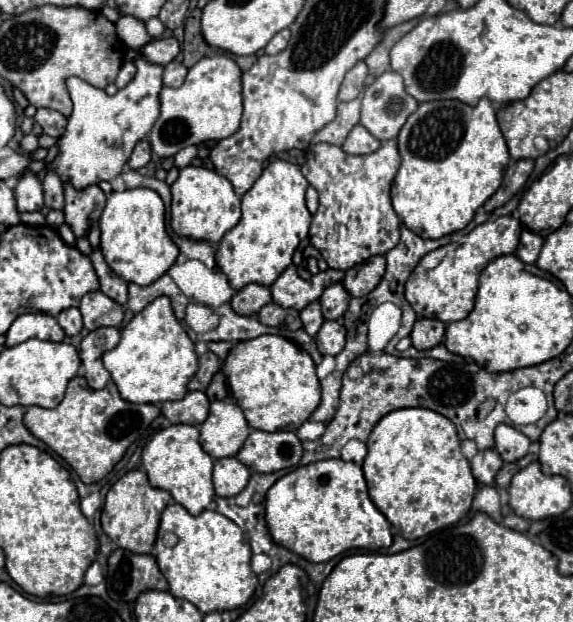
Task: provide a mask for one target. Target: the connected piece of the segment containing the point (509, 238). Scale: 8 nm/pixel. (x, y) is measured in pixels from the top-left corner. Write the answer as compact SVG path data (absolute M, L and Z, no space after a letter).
M498 217L478 225L468 234L468 243L461 244L454 251L448 247L434 249L420 259L410 279L406 281L406 301L420 317L436 317L444 323L468 317L468 313L474 309L474 297L478 291L478 269L482 271L492 259L500 255L514 253L520 243L520 233L522 225L518 219Z

